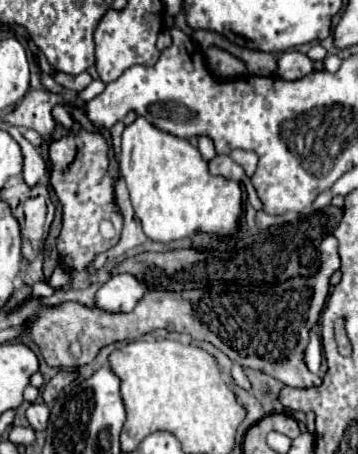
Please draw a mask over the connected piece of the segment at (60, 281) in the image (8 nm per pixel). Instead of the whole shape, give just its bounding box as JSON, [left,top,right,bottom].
[49,265,71,289]

